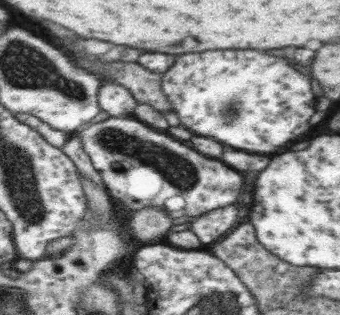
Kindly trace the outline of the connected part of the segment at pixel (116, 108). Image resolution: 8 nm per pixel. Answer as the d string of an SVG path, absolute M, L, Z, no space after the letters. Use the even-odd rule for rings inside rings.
M106 82L101 87L100 105L110 117L136 115L141 103L125 85L116 82Z

